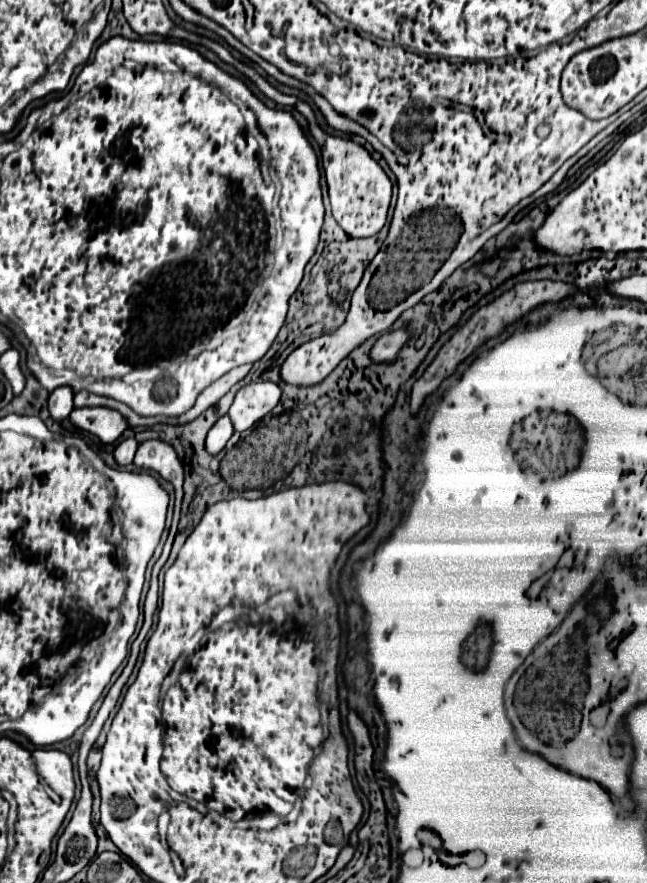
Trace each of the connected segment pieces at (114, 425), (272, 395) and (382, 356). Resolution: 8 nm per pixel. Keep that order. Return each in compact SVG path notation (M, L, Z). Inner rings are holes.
M74 408L70 414L70 422L86 432L98 436L104 444L110 444L120 438L120 434L128 428L126 420L110 408Z
M250 382L242 386L228 410L232 426L236 432L252 428L258 420L274 410L280 400L280 386L274 382Z
M398 330L398 332L388 332L388 334L382 334L378 338L378 342L374 344L370 356L374 362L390 362L394 360L394 356L398 354L398 348L402 346L402 342L406 342L408 336L406 332Z

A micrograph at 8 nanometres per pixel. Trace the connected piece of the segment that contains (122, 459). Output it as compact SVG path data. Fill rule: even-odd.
M134 438L122 440L116 448L114 448L114 460L118 466L128 466L134 460L134 452L138 448L138 442Z

